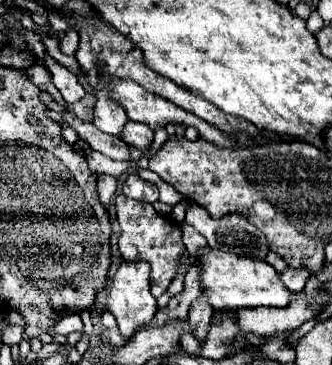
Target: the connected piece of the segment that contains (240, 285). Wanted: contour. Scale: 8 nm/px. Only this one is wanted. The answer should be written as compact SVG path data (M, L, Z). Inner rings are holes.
M207 249L199 257L201 263L201 287L209 295L209 301L213 309L241 309L241 307L285 307L291 303L291 291L281 283L279 273L265 261L253 261L253 259L241 259L233 253L219 253L213 249Z

